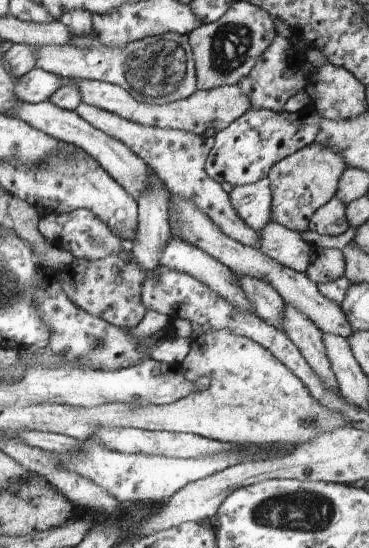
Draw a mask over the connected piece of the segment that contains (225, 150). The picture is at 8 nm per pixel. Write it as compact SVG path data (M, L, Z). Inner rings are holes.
M249 109L243 116L234 120L227 128L220 130L214 136L214 148L206 160L206 172L219 183L227 182L231 186L246 185L257 182L268 176L269 171L280 160L295 154L297 150L315 141L319 132L319 113L302 116L298 113L273 112L265 109Z

